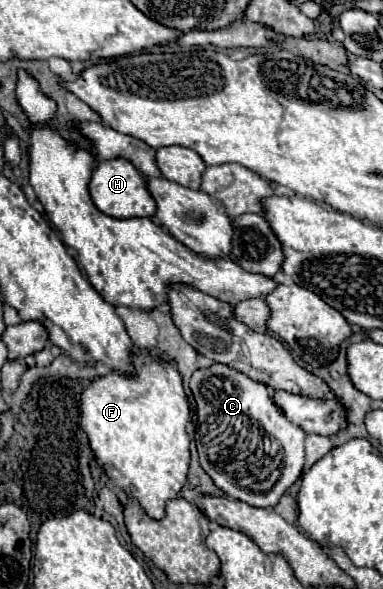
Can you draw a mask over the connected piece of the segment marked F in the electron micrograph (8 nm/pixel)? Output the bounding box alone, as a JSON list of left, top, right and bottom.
[80,360,191,520]

